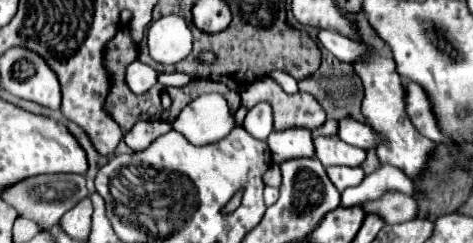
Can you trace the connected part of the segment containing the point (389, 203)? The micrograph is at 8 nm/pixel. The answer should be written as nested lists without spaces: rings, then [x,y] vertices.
[[[387,190],[381,198],[359,204],[365,214],[377,214],[387,224],[401,224],[417,216],[417,202],[403,192]]]

